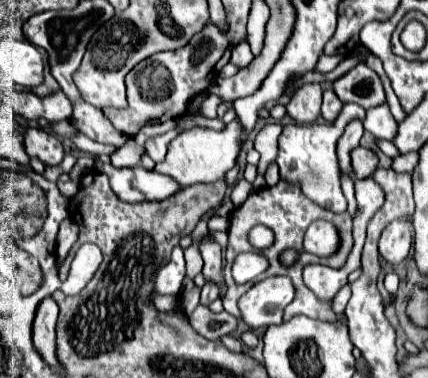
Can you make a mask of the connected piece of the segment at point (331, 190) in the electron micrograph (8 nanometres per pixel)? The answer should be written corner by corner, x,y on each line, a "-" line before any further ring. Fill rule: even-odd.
346,103
340,117
326,125
326,123
316,123
316,125
286,125
282,135
280,135
280,149
276,163
280,167
280,177
290,183
302,185
302,191
308,199
318,203
324,209
330,209
334,213
344,213
346,211
346,199
340,189
340,169
338,169
338,159
336,159
336,141
342,137
348,121
352,119
364,119
362,107
356,103

